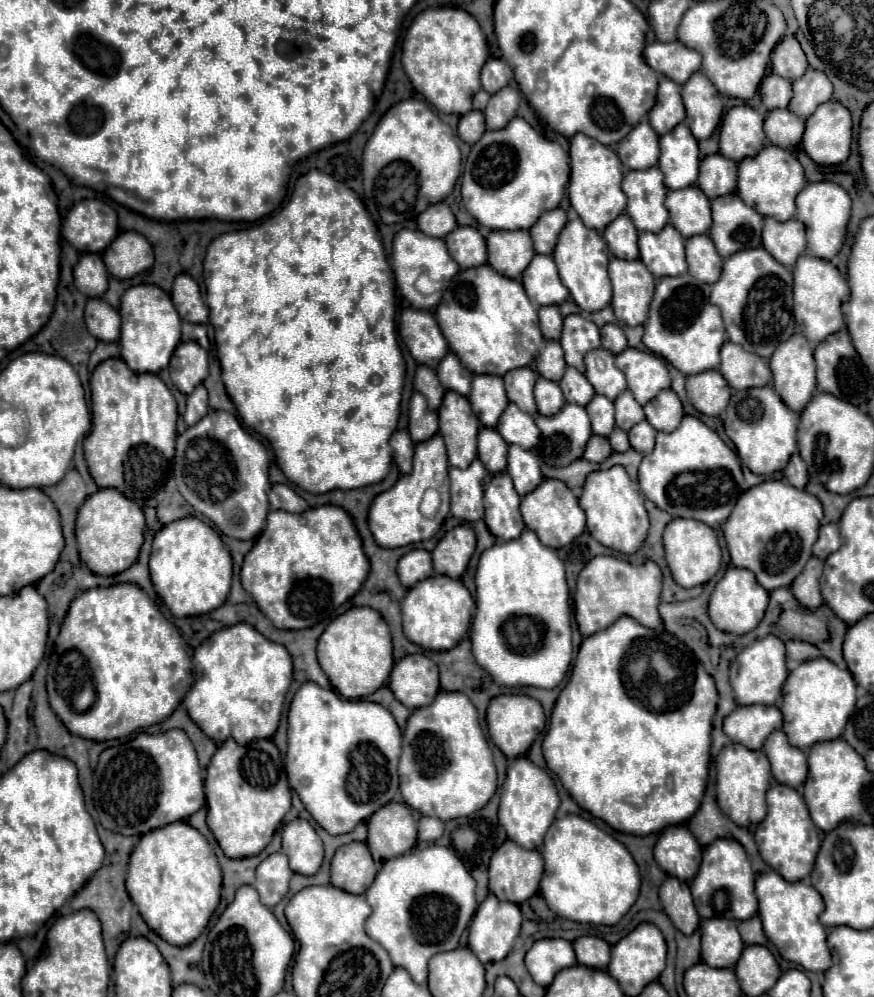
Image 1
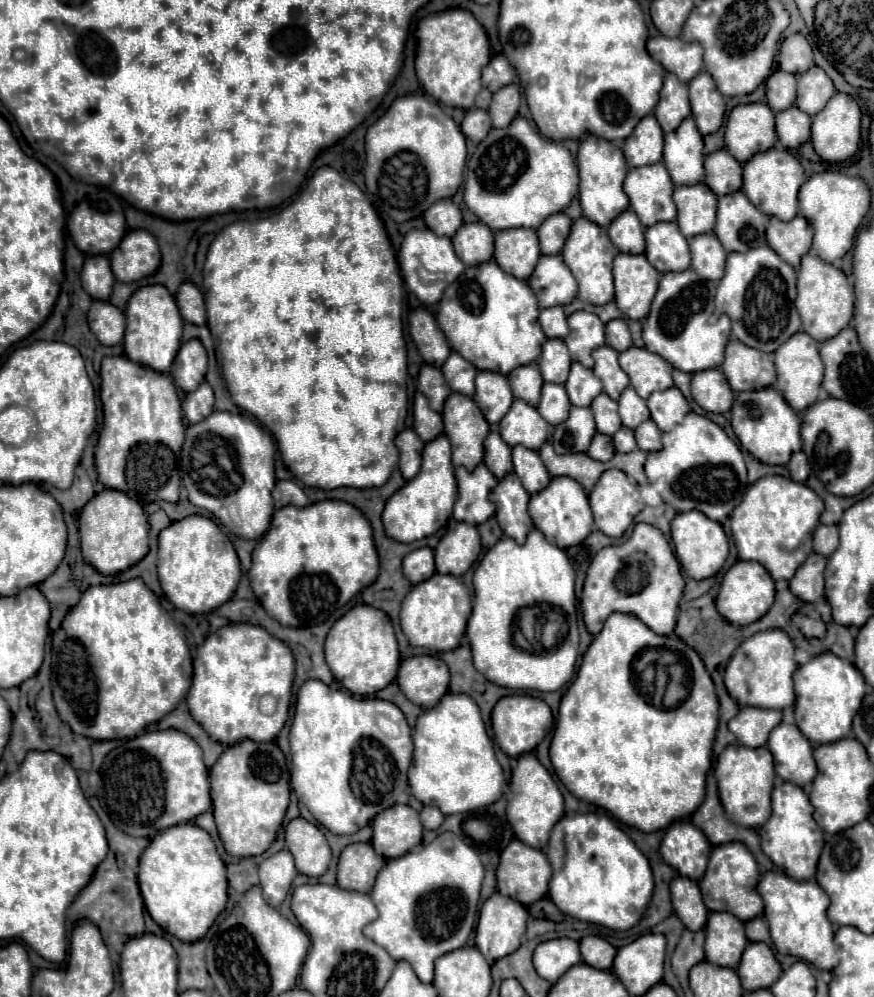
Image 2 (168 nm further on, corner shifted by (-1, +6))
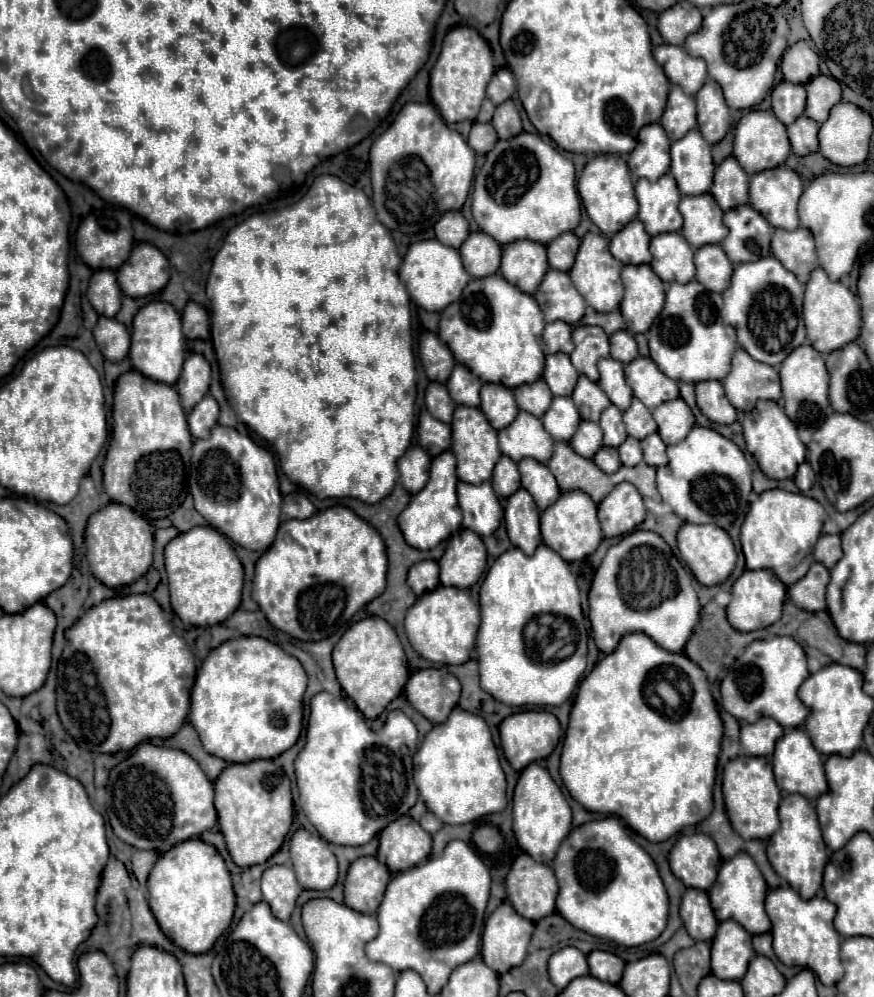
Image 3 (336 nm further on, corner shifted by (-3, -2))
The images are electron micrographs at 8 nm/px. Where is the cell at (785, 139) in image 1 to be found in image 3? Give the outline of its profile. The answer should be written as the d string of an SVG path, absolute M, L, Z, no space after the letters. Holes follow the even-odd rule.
M805 115L795 119L795 123L787 125L791 151L795 155L809 155L809 153L817 151L817 147L819 147L817 131L819 131L819 123L815 123L813 119L807 119Z

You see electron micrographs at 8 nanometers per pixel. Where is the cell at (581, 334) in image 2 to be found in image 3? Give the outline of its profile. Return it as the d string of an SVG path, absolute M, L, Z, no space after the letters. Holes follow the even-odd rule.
M579 325L573 329L573 343L575 349L569 355L571 363L575 363L575 369L581 375L587 375L591 381L597 381L597 361L601 357L609 357L609 337L601 327Z

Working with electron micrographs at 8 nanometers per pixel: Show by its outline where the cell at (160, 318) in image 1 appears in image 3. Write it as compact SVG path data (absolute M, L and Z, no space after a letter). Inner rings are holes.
M151 301L137 311L137 315L133 317L129 359L133 367L149 379L167 385L175 383L185 359L185 335L181 331L181 315L175 311L173 305L165 301Z

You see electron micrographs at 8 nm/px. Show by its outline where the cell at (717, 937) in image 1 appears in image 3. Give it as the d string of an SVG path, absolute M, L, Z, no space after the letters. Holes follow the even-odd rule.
M721 921L711 943L711 973L719 979L739 981L753 955L751 935L735 921Z

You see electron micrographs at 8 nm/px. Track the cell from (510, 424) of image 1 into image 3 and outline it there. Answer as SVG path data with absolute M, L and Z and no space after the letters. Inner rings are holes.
M519 411L511 427L499 431L499 449L503 455L515 459L515 463L523 457L533 457L539 459L539 463L547 463L553 451L553 439L535 415Z

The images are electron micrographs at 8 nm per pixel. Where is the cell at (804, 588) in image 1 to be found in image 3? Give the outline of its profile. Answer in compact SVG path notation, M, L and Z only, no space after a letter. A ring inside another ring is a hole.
M813 563L799 583L789 587L791 601L803 611L821 611L825 609L825 587L829 583L829 569L821 563Z

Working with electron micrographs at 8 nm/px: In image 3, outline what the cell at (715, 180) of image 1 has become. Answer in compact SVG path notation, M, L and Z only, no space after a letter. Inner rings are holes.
M727 157L715 169L711 195L715 195L723 211L729 211L731 207L739 207L747 203L747 183L749 183L749 175L739 167L739 163L735 163L735 157Z

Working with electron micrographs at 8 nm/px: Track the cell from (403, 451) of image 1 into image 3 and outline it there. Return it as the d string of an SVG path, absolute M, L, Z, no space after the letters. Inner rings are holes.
M411 445L405 451L405 455L399 459L397 467L399 467L401 483L409 493L423 489L423 483L427 483L429 465L431 465L431 457L419 445Z

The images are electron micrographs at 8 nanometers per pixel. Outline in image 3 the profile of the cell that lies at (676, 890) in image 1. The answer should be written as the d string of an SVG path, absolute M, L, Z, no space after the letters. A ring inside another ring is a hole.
M687 889L683 899L681 899L679 915L683 919L683 925L685 925L687 933L695 941L709 943L715 937L715 931L717 931L719 923L717 923L713 911L711 911L707 891Z

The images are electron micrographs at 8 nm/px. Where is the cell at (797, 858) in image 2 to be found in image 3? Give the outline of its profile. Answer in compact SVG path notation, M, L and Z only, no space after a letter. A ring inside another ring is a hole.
M785 795L779 805L781 827L767 839L767 857L777 875L785 879L803 899L817 895L823 879L823 869L827 863L827 845L823 843L819 821L815 809L803 795Z

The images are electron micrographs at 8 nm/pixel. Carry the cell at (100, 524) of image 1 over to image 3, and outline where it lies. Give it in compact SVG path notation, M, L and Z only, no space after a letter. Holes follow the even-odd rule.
M109 503L95 511L85 529L85 547L91 573L107 587L129 585L147 573L153 561L153 529L151 525L129 507Z

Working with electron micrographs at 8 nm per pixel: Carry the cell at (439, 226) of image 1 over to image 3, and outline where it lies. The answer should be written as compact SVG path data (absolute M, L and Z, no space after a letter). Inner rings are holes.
M447 211L435 223L435 235L443 245L459 249L463 239L467 239L467 235L469 235L469 223L461 215L461 211Z

